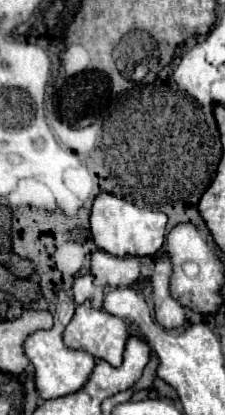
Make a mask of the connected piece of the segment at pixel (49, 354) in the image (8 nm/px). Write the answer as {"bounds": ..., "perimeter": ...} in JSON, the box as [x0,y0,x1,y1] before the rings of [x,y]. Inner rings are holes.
{"bounds":[24,291,94,399],"perimeter":[[[60,291],[58,293],[58,305],[54,311],[54,327],[48,331],[32,333],[24,343],[24,353],[30,359],[30,363],[34,365],[36,389],[38,389],[42,399],[54,399],[54,397],[62,397],[62,395],[68,395],[68,393],[82,389],[82,385],[86,383],[88,375],[94,369],[94,357],[92,355],[88,355],[86,351],[68,349],[62,341],[62,331],[70,323],[70,319],[74,317],[74,309],[76,309],[76,305],[68,297],[68,293]]]}

